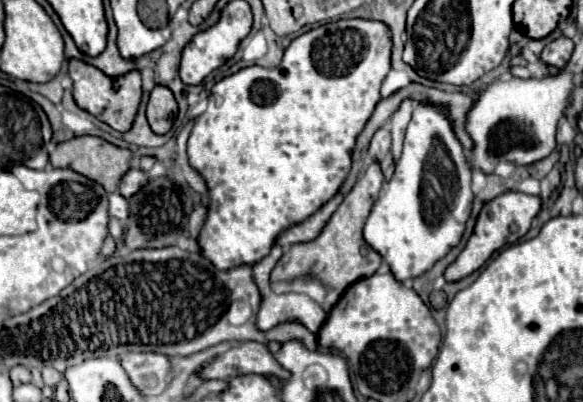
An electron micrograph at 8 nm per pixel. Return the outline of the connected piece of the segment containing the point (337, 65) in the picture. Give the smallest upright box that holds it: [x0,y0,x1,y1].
[187,19,391,269]

